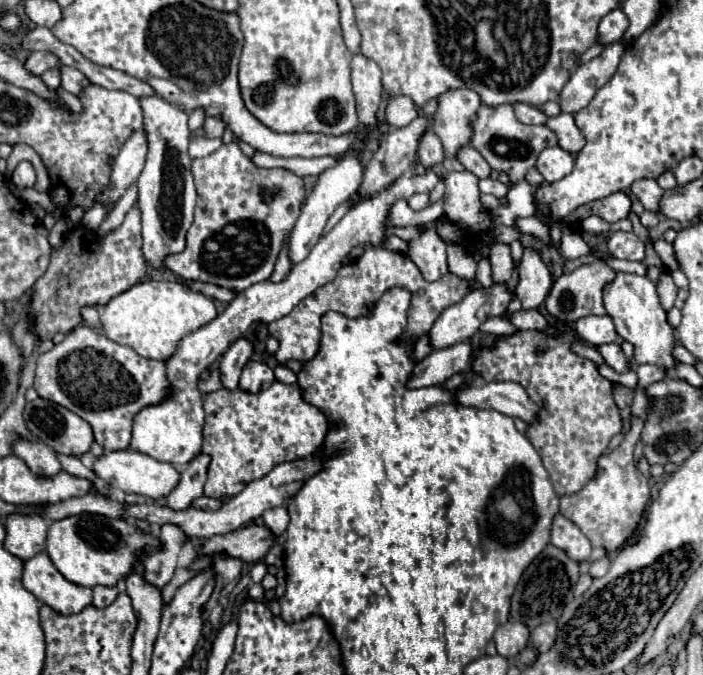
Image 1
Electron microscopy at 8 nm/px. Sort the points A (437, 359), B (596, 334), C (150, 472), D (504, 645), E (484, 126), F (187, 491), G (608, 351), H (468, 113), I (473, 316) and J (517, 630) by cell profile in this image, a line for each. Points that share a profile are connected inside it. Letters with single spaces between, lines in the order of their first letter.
A
B
C
D J
E
F
G
H
I

